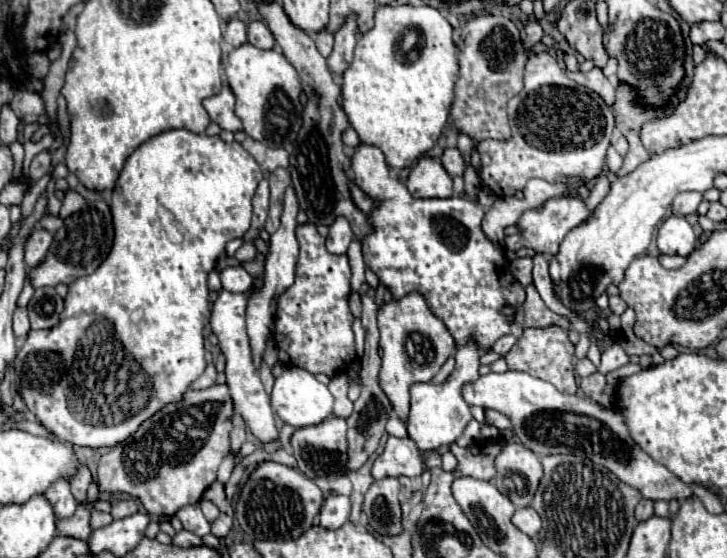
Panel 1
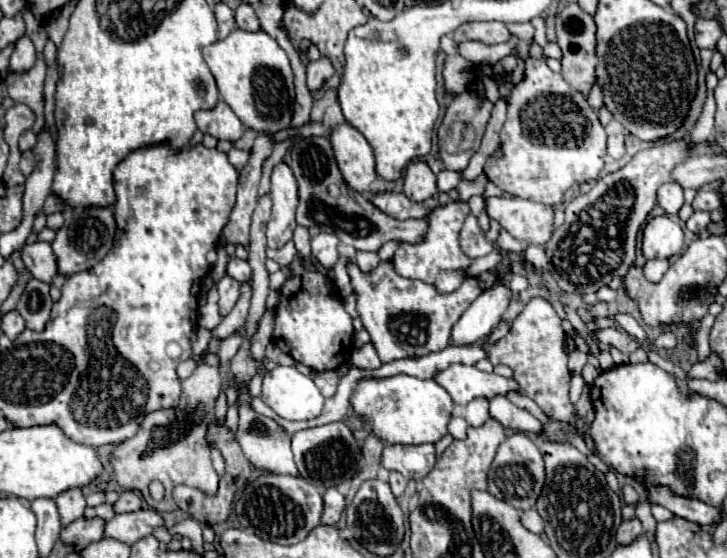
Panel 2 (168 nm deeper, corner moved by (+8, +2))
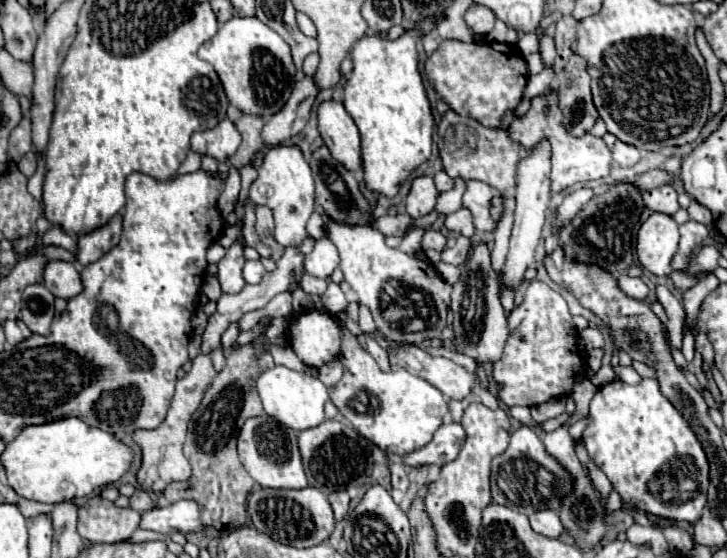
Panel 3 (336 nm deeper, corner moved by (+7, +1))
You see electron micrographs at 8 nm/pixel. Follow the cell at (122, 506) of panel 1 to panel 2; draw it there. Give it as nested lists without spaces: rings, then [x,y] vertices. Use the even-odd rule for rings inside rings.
[[[132,490],[122,492],[122,494],[120,494],[120,498],[118,498],[118,502],[114,504],[116,514],[136,512],[136,510],[140,510],[140,508],[142,508],[142,496],[140,496],[140,494],[136,494],[136,492],[132,492]]]

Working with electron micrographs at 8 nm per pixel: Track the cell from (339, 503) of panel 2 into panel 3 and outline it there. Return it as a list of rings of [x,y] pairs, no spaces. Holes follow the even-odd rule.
[[[337,491],[337,493],[331,493],[329,495],[329,503],[333,507],[333,513],[335,513],[335,521],[341,521],[349,509],[349,495],[347,491]]]

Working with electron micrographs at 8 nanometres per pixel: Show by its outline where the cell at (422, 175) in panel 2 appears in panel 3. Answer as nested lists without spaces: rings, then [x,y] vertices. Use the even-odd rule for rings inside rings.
[[[427,175],[415,177],[405,201],[407,213],[411,217],[423,217],[435,207],[435,201],[437,201],[437,189],[435,189],[433,179]]]

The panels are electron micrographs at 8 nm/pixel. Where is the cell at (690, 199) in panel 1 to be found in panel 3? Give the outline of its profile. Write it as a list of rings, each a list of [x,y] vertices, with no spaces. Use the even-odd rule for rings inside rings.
[[[663,185],[663,187],[657,187],[657,189],[651,189],[651,191],[645,191],[643,193],[643,201],[645,205],[655,211],[655,213],[665,213],[665,215],[675,215],[677,209],[679,209],[679,203],[677,203],[677,193],[671,185]]]

